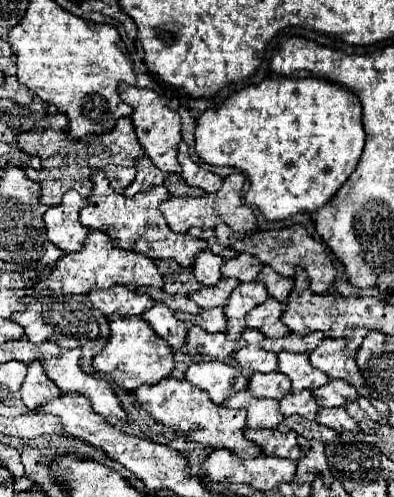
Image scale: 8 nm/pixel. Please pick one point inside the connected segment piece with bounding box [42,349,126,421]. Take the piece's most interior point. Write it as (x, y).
(65, 372)

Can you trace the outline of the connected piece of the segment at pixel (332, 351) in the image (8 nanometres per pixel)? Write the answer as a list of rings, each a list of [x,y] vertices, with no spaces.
[[[324,339],[320,343],[320,349],[314,349],[310,353],[310,363],[316,369],[324,371],[330,379],[344,379],[354,387],[364,385],[364,377],[356,365],[356,361],[346,351],[344,339],[340,339],[340,341]]]

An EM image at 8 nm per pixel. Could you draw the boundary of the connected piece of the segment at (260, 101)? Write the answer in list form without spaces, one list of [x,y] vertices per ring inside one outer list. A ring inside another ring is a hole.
[[[266,77],[264,81],[260,81],[258,85],[248,85],[240,91],[234,91],[222,105],[218,107],[210,107],[206,109],[198,121],[196,121],[196,131],[194,131],[194,139],[196,139],[196,155],[200,161],[208,163],[208,165],[220,165],[220,167],[236,167],[242,169],[242,173],[248,177],[248,189],[244,193],[244,199],[250,207],[256,207],[266,219],[288,219],[298,211],[316,211],[322,205],[326,205],[334,193],[342,187],[342,183],[350,177],[350,173],[356,169],[358,159],[362,155],[364,149],[364,129],[362,129],[362,105],[360,99],[354,97],[354,93],[350,93],[348,89],[324,81],[324,79],[316,79],[316,77],[306,77],[306,79],[294,79],[294,77]]]

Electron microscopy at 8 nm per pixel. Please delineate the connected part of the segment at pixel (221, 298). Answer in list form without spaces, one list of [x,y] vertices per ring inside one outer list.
[[[222,279],[220,285],[214,287],[202,287],[200,291],[196,291],[190,299],[200,305],[202,309],[210,309],[210,307],[224,307],[228,303],[230,293],[240,285],[240,281],[236,279]]]

